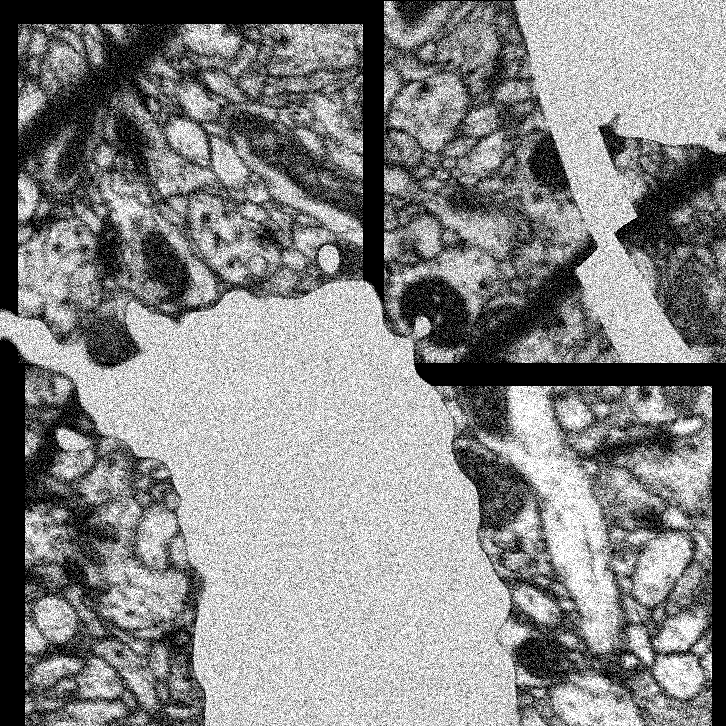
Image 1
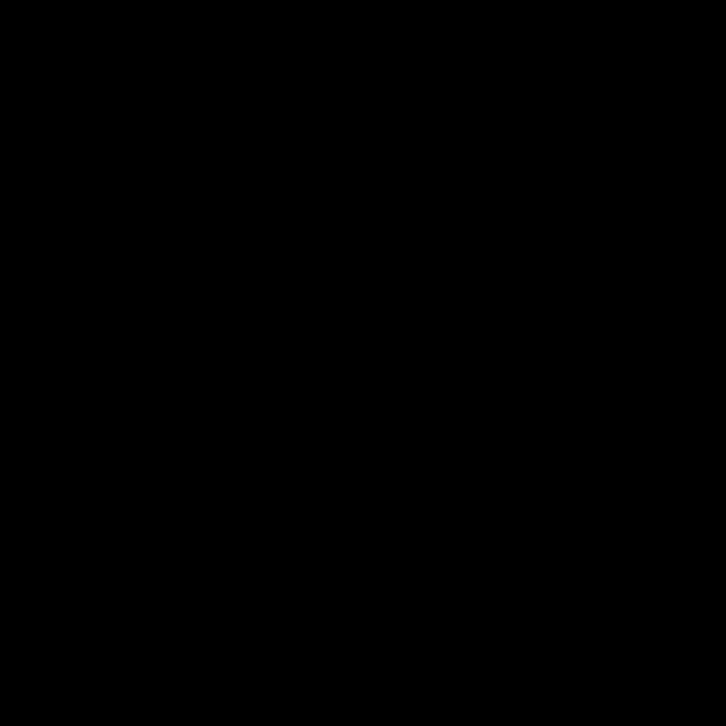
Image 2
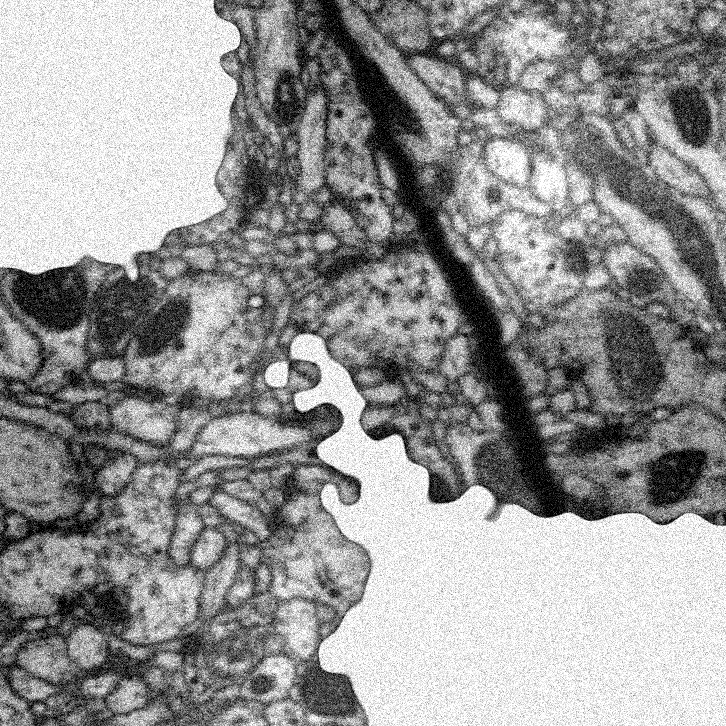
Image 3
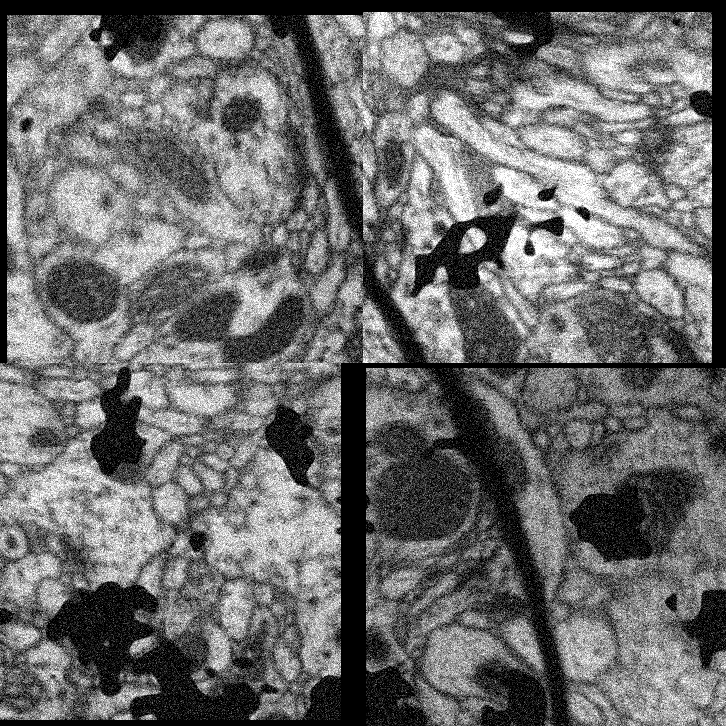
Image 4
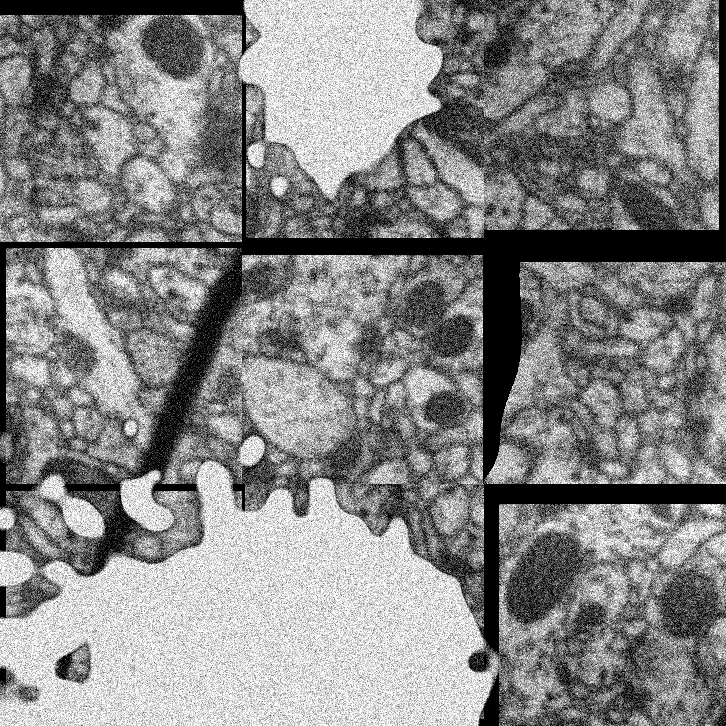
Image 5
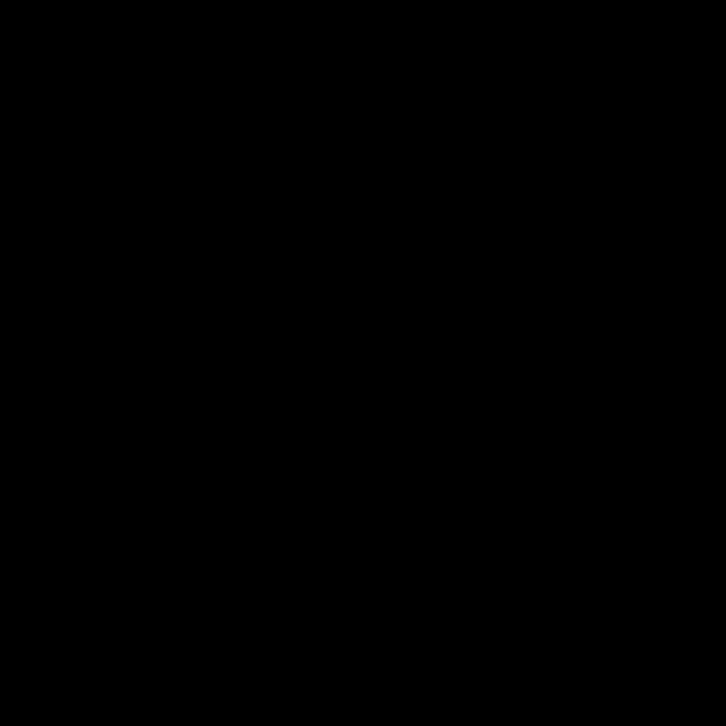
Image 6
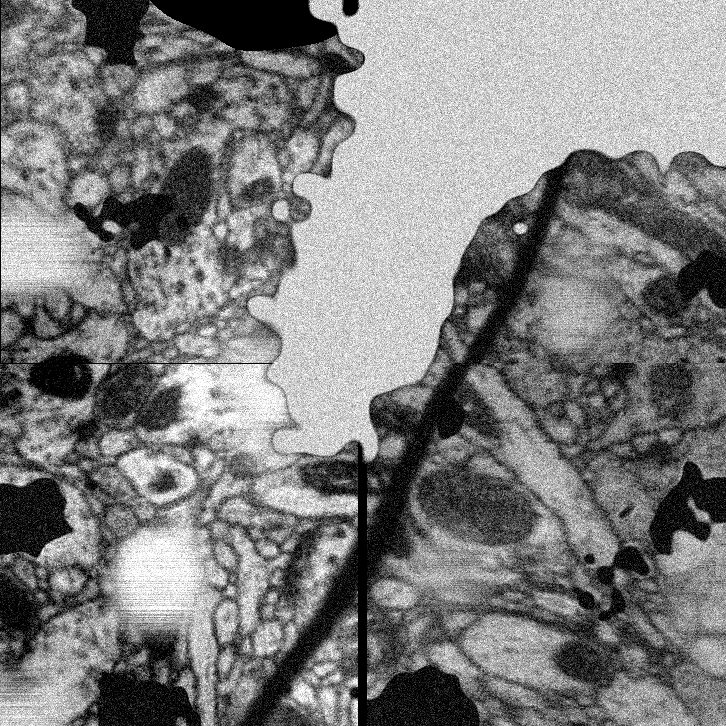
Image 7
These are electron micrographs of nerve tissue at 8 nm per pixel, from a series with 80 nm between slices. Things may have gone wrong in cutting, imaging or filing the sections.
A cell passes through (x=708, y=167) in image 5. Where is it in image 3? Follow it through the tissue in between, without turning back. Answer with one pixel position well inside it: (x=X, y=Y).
(x=189, y=527)

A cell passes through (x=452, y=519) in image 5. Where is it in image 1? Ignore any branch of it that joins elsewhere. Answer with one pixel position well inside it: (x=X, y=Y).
(x=24, y=196)

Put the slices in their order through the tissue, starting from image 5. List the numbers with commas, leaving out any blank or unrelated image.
5, 7, 1, 3, 4

